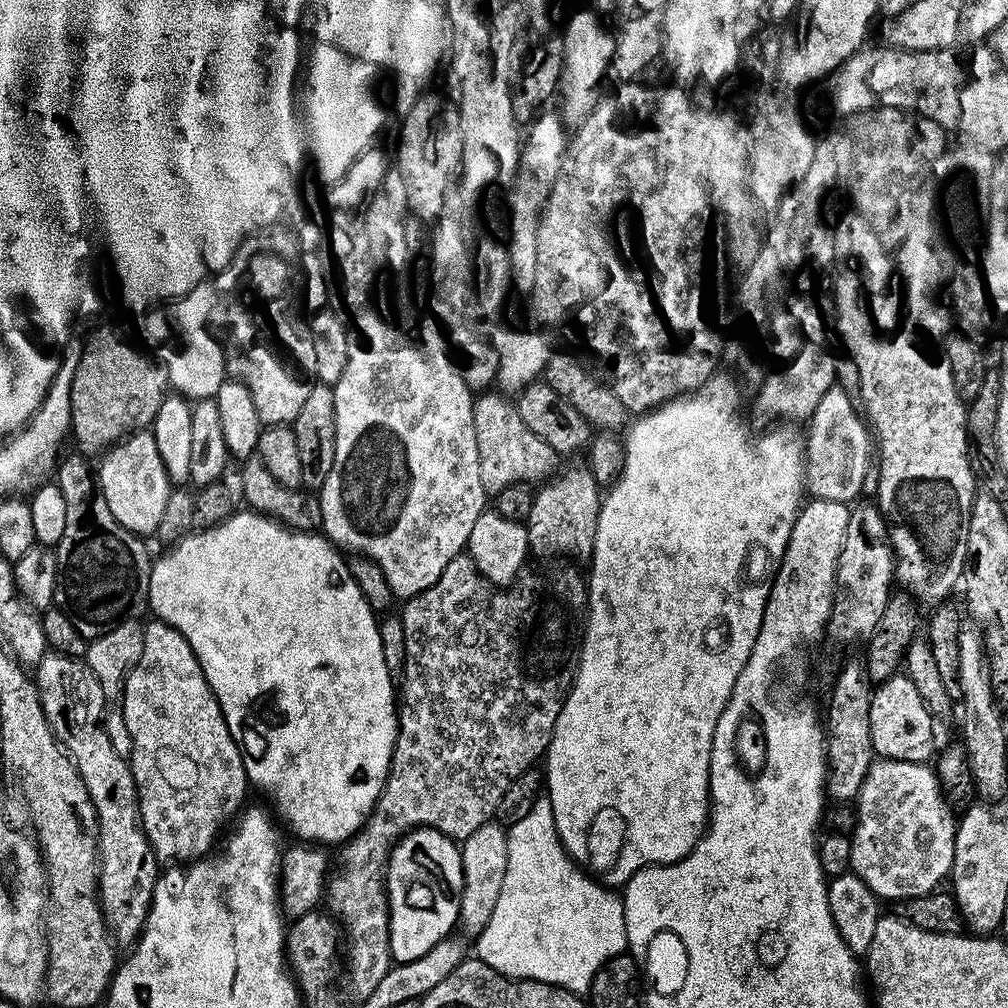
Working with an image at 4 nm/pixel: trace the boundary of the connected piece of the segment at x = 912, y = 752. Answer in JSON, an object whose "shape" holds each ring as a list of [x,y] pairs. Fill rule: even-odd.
{"shape":[[[895,674],[875,685],[870,702],[870,738],[872,751],[885,760],[924,764],[928,753],[935,751],[934,718],[922,702],[922,694],[906,674]]]}

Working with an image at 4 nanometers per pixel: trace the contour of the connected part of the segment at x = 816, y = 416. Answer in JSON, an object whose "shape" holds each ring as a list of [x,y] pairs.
{"shape":[[[834,386],[822,394],[818,406],[814,406],[814,414],[806,421],[808,440],[806,436],[802,444],[804,486],[807,495],[813,500],[851,505],[857,499],[855,496],[864,488],[864,479],[868,476],[870,428],[861,413],[852,409],[851,400],[843,388]]]}

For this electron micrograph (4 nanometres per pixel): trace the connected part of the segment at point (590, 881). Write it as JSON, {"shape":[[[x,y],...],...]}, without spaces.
{"shape":[[[547,795],[537,796],[534,806],[530,806],[530,814],[522,822],[514,822],[507,834],[506,882],[502,882],[502,894],[498,894],[498,906],[494,906],[490,922],[475,941],[475,955],[514,980],[537,980],[577,994],[587,993],[598,969],[627,949],[623,899],[572,861],[573,857],[560,841]]]}

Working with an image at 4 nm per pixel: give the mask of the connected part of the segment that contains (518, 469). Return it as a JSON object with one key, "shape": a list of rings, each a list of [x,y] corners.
{"shape":[[[488,390],[475,397],[472,405],[472,433],[476,436],[478,474],[485,493],[500,492],[511,484],[539,485],[557,471],[558,453],[538,434],[528,429],[528,424],[516,412],[515,403],[508,404],[501,395]]]}

